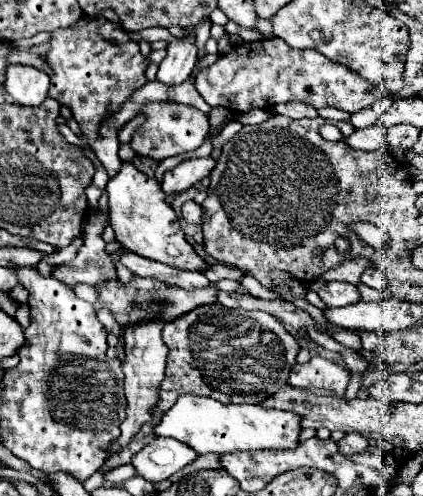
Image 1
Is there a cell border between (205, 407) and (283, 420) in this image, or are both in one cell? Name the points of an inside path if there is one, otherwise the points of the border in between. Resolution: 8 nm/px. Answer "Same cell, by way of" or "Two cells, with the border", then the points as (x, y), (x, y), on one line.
Same cell, by way of (259, 434)

